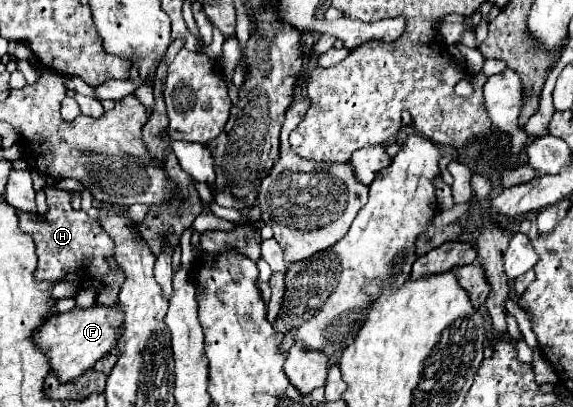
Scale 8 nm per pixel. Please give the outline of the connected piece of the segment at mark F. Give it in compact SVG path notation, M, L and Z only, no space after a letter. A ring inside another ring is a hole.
M97 305L89 309L75 307L73 311L49 317L41 327L33 331L31 339L47 355L49 369L51 373L55 373L57 381L67 383L81 377L87 369L93 367L93 363L97 363L103 355L107 355L113 349L113 345L117 343L121 321L123 315L117 313L115 307L97 307Z

